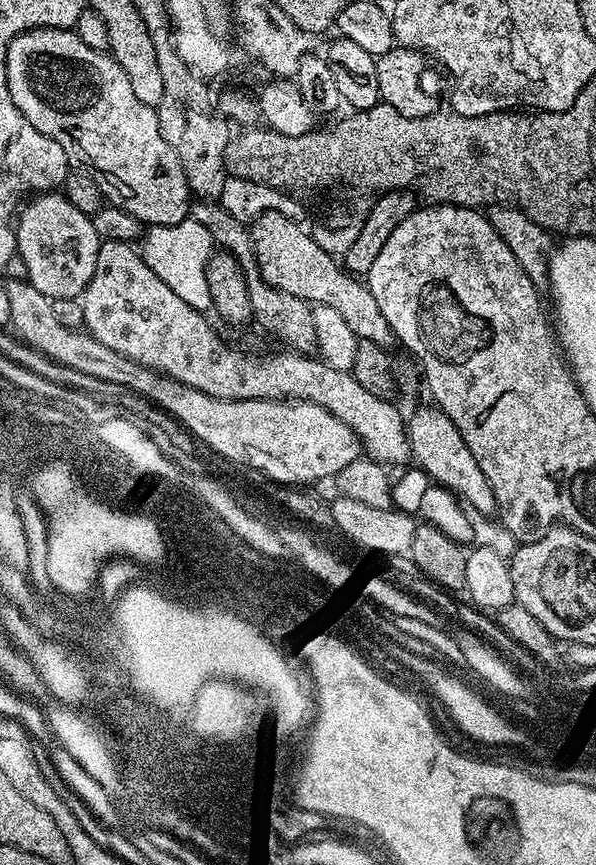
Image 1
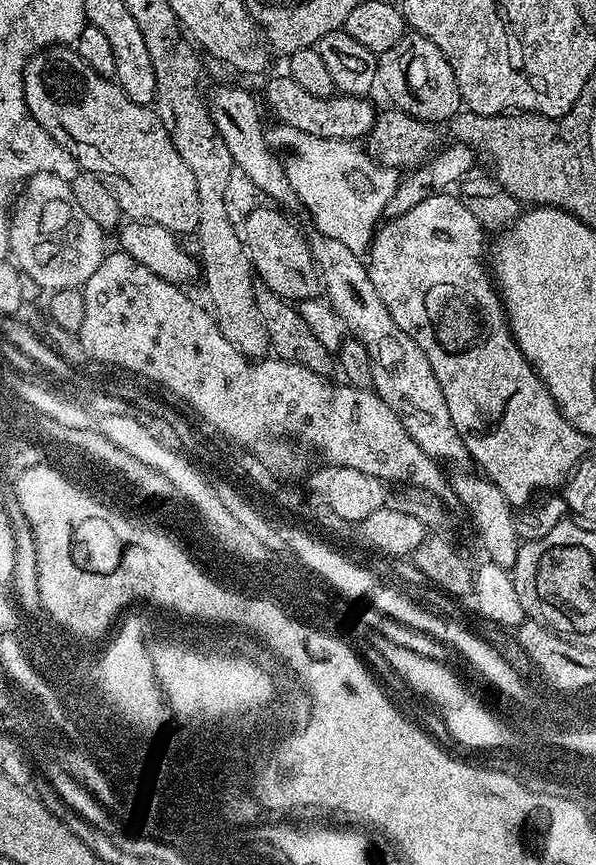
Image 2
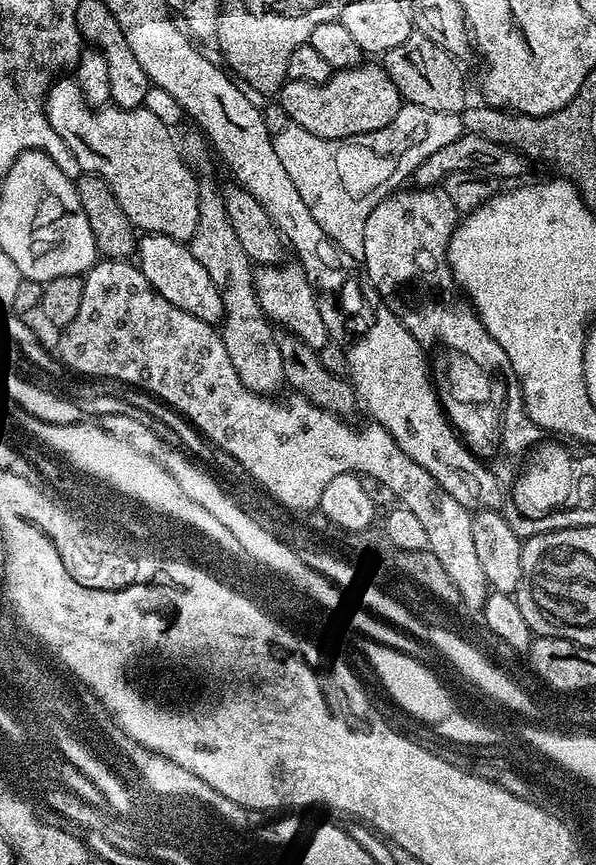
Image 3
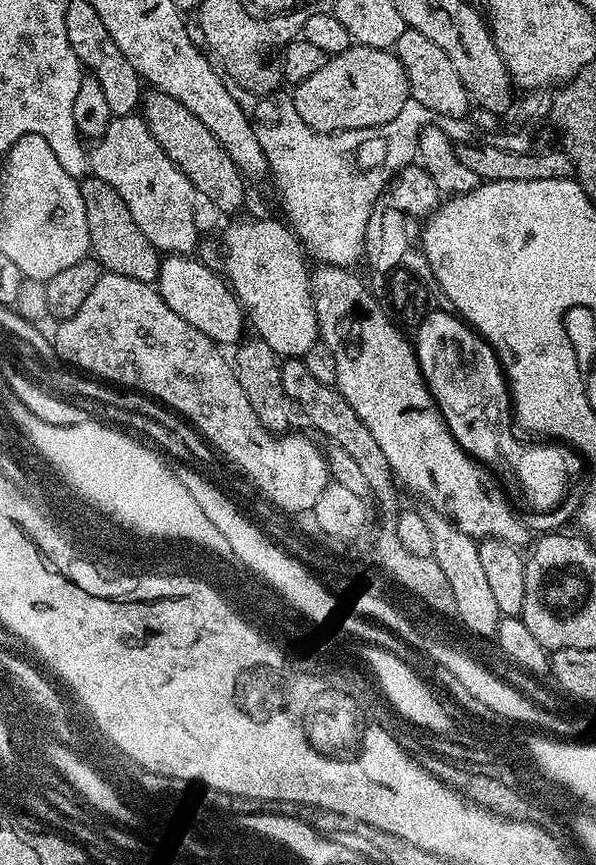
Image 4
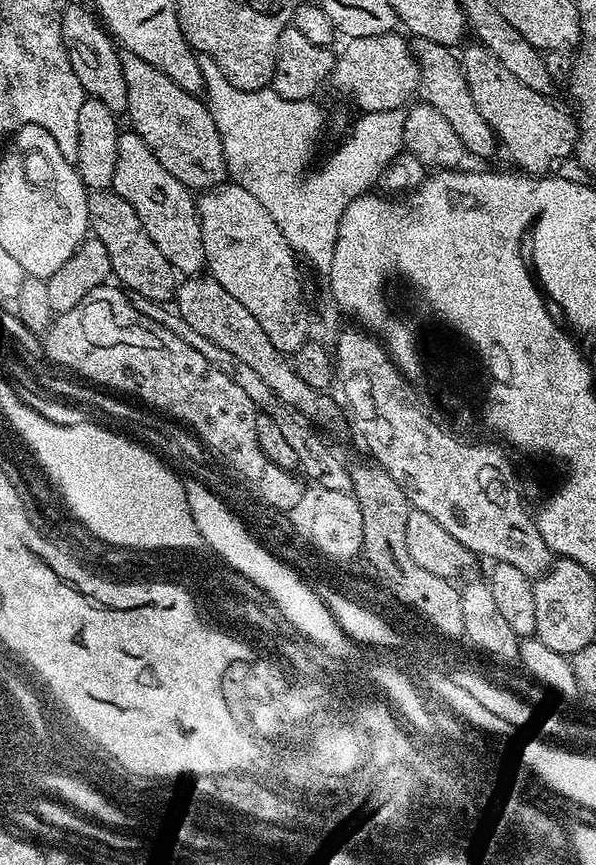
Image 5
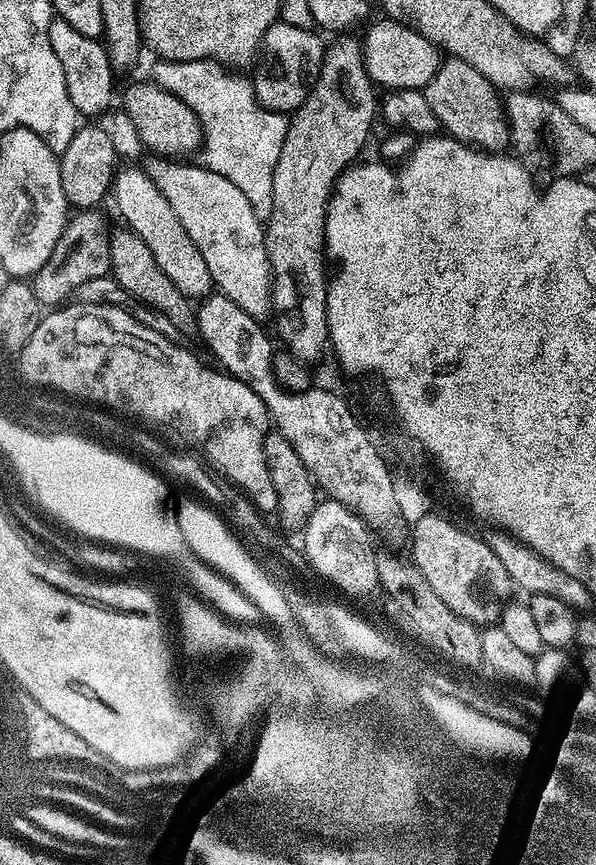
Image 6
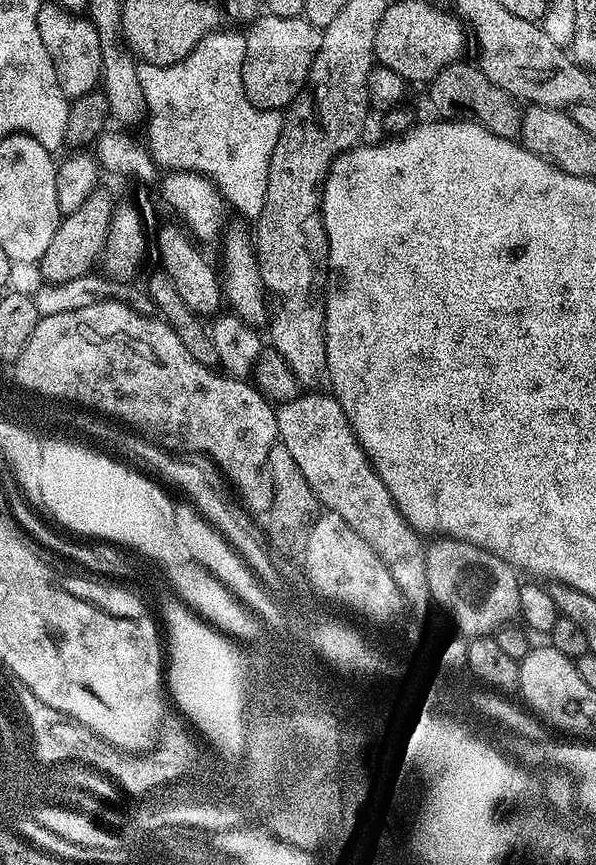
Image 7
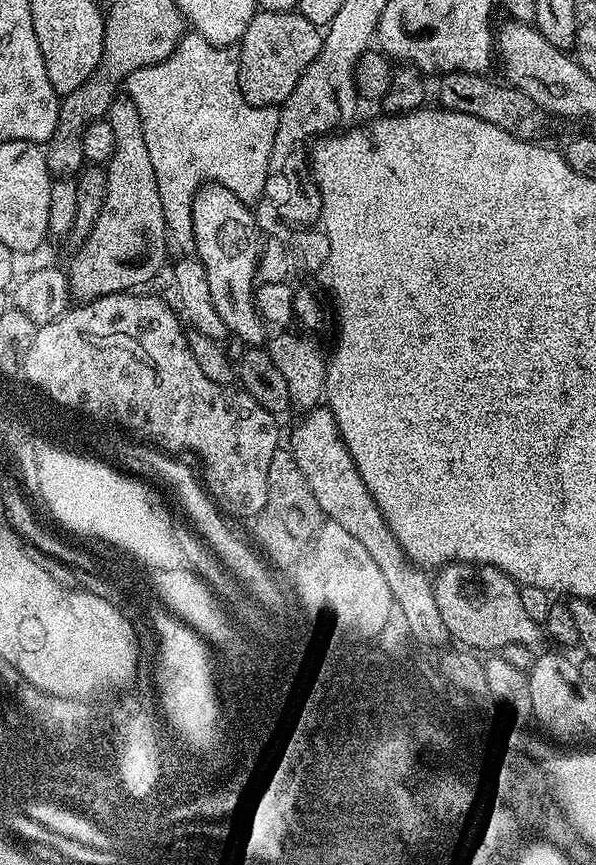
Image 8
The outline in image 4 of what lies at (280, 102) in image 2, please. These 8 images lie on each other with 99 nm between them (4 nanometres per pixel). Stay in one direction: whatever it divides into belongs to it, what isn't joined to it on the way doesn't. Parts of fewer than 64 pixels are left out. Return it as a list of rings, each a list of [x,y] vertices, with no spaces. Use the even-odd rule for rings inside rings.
[[[353,43],[351,48],[342,50],[342,54],[328,57],[326,66],[322,66],[322,70],[310,74],[310,78],[295,85],[291,91],[290,103],[294,106],[294,110],[298,110],[298,118],[302,118],[302,122],[306,122],[306,126],[310,126],[316,132],[377,128],[398,118],[402,106],[406,106],[406,102],[410,99],[406,70],[395,51],[387,48],[371,48],[357,43]]]

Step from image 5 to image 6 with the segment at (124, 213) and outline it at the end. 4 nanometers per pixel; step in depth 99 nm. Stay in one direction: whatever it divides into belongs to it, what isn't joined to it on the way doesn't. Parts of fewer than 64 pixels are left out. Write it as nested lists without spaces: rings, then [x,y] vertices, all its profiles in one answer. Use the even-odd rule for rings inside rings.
[[[127,226],[119,227],[113,227],[108,233],[110,238],[110,262],[112,263],[111,275],[137,301],[147,304],[154,310],[161,311],[167,318],[170,318],[170,321],[174,322],[181,334],[195,333],[197,331],[196,308],[193,301],[184,296],[182,290],[178,290],[178,286],[174,286],[174,282],[170,282],[170,278],[166,278],[166,270],[162,270],[162,266],[158,266],[158,262],[154,262],[154,254],[150,254],[150,246],[146,246],[146,242],[142,242],[140,235]]]

